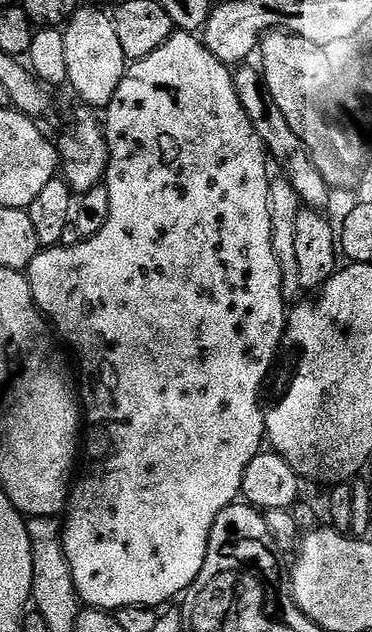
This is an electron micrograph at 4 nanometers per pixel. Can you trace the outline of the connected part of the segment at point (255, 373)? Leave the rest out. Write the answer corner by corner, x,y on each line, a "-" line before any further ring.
173,32
168,41
162,43
162,47
158,47
158,51
150,51
150,55
146,55
142,60
131,62
124,70
122,83
118,83
118,91
114,91
114,99
102,113
102,117
104,117
102,134
105,143
108,145
106,184
110,195
110,219
106,219
106,227
102,227
102,231
98,231
98,235
81,239
74,245
45,248
28,264
26,270
30,291
34,295
36,305
50,322
51,328
57,334
60,332
68,340
69,347
76,352
76,357
80,360
80,373
84,376
84,385
82,381
82,409
87,414
86,453
88,449
88,474
81,481
79,478
71,490
66,510
68,522
66,520
63,522
62,536
64,538
64,554
72,572
76,594
79,595
81,602
90,609
115,611
122,607
134,607
135,605
160,607
163,601
168,601
171,597
176,596
176,598
179,598
187,593
189,587
194,583
194,579
198,579
198,575
202,571
202,563
206,563
208,536
218,519
218,515
226,507
237,504
238,498
241,496
240,488
242,487
246,467
250,467
252,460
261,453
262,446
266,441
266,417
262,409
260,413
260,388
263,387
264,380
267,379
268,372
272,369
272,360
275,359
276,352
280,349
280,340
283,342
286,337
286,305
284,309
286,294
280,275
280,264
274,255
274,243
272,242
270,203
268,202
268,186
270,184
268,165
270,167
270,156
262,143
262,139
258,137
258,132
250,123
249,116
246,115
246,111
243,110
241,103
239,103
239,93
235,89
233,78
233,70
215,58
195,32

